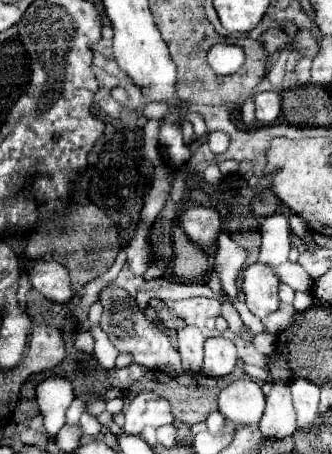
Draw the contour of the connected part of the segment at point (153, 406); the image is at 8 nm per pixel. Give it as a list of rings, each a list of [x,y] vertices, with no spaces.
[[[154,393],[136,395],[130,405],[124,409],[124,425],[122,433],[126,435],[142,435],[146,427],[160,427],[164,423],[172,423],[172,411],[166,399]]]

